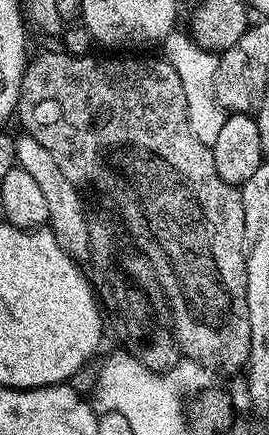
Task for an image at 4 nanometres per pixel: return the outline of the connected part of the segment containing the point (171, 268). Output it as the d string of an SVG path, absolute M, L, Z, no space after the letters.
M64 51L57 53L37 53L28 58L25 74L21 80L21 90L17 100L16 120L21 120L21 125L28 136L34 137L47 151L51 151L55 163L63 170L63 175L71 179L79 187L85 185L98 185L111 200L117 204L129 233L133 236L135 244L141 248L143 256L149 260L161 289L165 292L165 301L169 304L171 320L171 332L176 348L186 358L201 364L213 375L219 373L237 373L246 368L249 363L251 351L251 323L249 322L249 308L247 307L247 242L245 240L245 212L243 211L243 199L238 186L231 183L223 183L219 179L219 171L215 171L215 159L213 150L197 138L197 131L188 121L187 95L183 91L183 82L179 79L179 72L164 56L137 57L141 55L105 55L109 57L95 57L88 55L73 57Z

